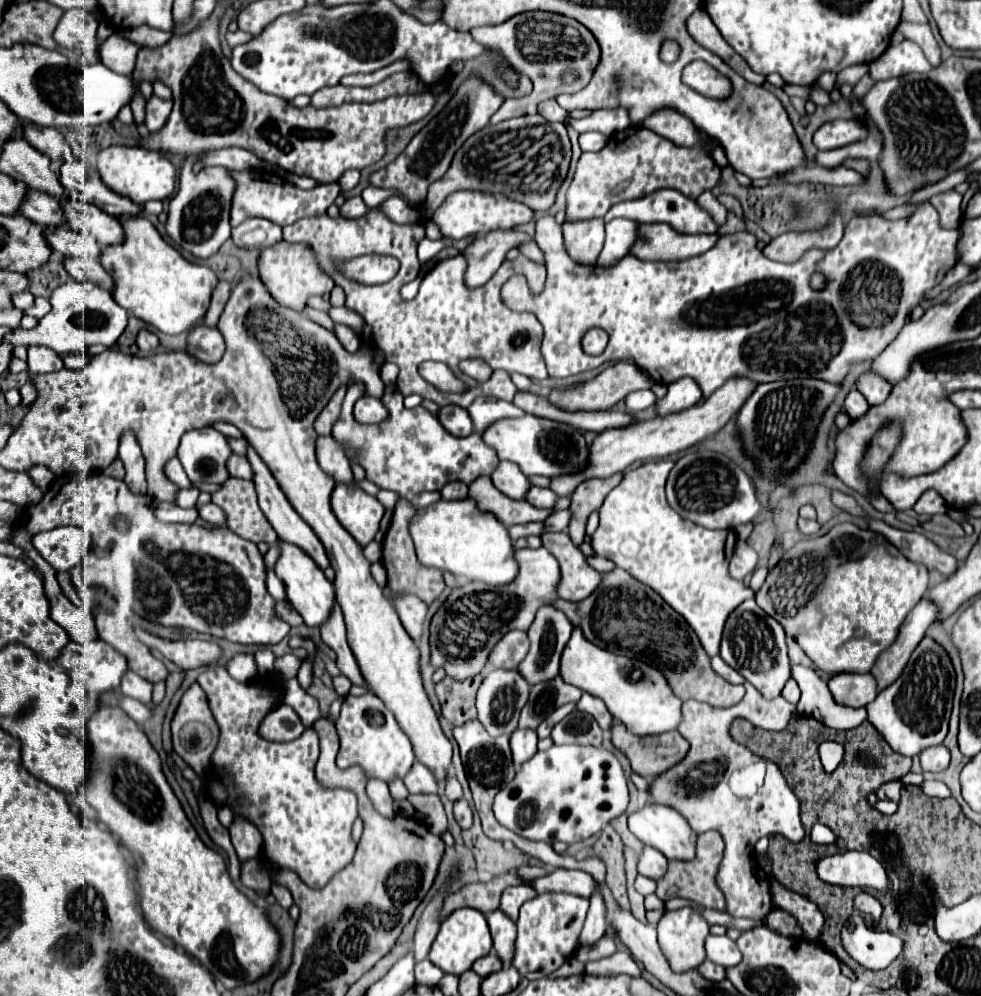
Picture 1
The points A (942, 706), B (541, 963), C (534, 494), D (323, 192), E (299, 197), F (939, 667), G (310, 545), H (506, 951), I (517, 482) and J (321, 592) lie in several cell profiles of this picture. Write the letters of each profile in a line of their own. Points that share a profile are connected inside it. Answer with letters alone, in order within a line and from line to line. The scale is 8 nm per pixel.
A F
B
C
D E
G
H
I
J

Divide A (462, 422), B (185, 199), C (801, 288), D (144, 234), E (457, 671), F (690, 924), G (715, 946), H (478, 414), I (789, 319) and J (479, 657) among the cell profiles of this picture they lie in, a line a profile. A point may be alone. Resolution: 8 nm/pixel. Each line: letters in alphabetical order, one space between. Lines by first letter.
A
B
C I
D
E J
F
G
H

